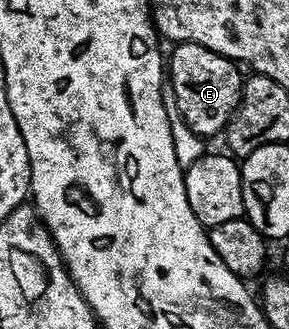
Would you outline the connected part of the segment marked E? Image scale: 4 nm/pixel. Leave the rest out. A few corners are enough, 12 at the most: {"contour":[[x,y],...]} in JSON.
{"contour":[[196,43],[169,55],[185,125],[220,134],[243,94],[236,60]]}

